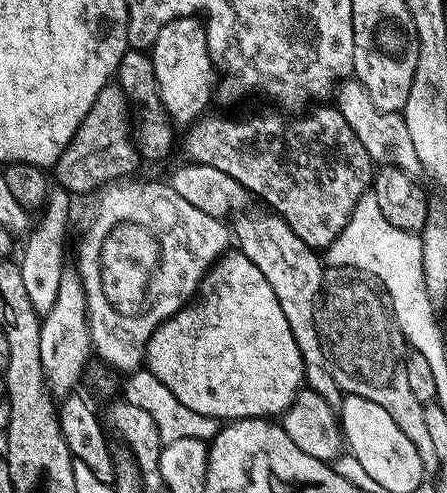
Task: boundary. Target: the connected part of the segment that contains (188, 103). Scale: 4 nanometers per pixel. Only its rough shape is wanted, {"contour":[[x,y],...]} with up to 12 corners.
{"contour":[[204,21],[169,22],[149,55],[159,99],[180,126],[215,88]]}

